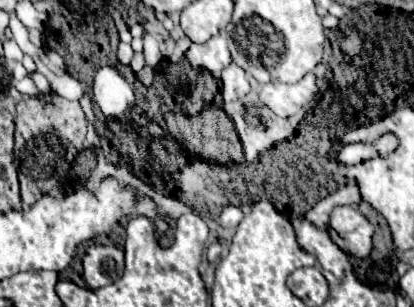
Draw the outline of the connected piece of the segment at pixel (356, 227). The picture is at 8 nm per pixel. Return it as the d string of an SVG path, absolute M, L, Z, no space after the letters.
M340 206L330 216L330 238L346 254L366 258L372 250L374 228L356 206Z

